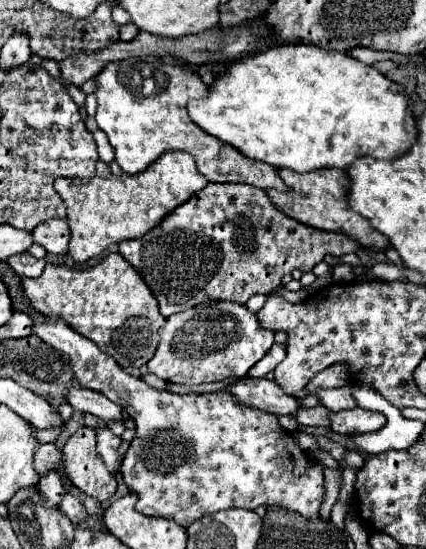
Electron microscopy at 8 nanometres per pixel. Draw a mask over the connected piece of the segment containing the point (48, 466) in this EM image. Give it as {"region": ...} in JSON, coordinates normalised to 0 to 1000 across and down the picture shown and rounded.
{"region":[[[129,807],[92,811],[82,825],[82,854],[92,865],[110,865],[115,858],[124,858],[138,847],[138,840],[143,840],[143,825]]]}

